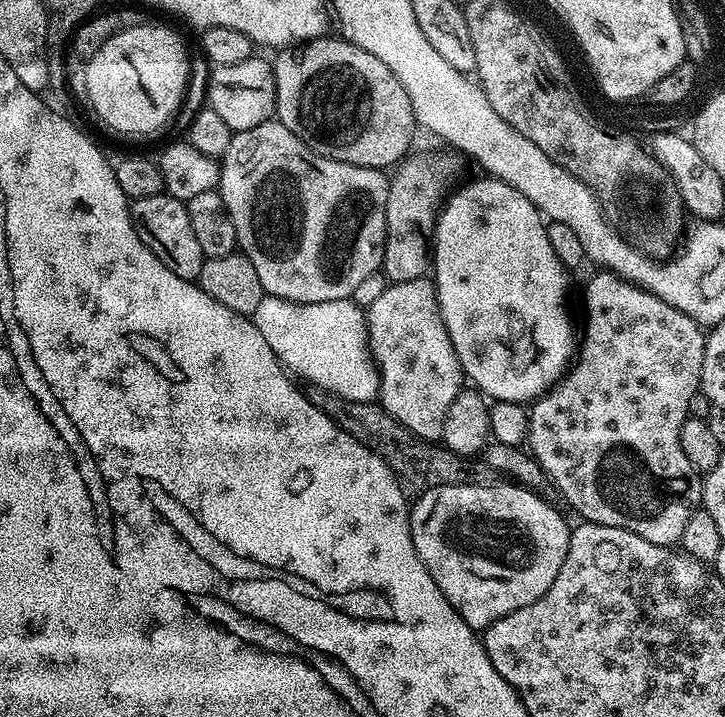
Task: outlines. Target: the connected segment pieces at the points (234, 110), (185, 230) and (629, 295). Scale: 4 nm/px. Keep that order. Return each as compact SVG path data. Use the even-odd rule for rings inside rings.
M252 55L246 62L234 62L234 66L215 66L211 69L212 77L208 80L207 107L213 108L230 126L233 134L262 126L262 122L273 119L276 115L276 79L269 61L259 60L259 55Z
M167 194L142 198L131 201L132 225L142 238L146 250L166 266L166 270L174 270L178 278L183 280L199 281L200 271L206 257L202 254L202 246L198 246L198 237L194 235L194 229L190 226L190 214L185 201Z
M600 270L595 274L597 276L584 288L584 336L582 332L582 339L578 344L578 355L563 378L531 405L528 413L526 444L536 461L542 466L544 473L548 475L554 488L556 484L557 490L564 495L565 502L587 523L618 526L622 530L630 530L634 534L646 538L646 542L672 546L679 541L690 514L698 504L698 474L690 466L686 454L682 454L680 427L682 422L689 417L690 398L694 398L694 394L700 391L700 375L702 374L706 336L701 325L696 324L689 316L682 314L674 306L662 302L662 298L654 298L654 294L636 287L635 284L621 279L620 276L613 275L612 272Z

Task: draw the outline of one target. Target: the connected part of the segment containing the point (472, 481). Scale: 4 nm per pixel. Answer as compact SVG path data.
M313 387L307 389L306 395L310 402L314 402L314 406L318 406L318 410L325 412L339 428L346 430L350 438L362 442L371 452L378 454L378 458L382 458L382 462L386 462L386 466L390 466L409 489L410 487L423 490L438 486L490 486L501 483L500 472L486 466L482 458L459 456L454 450L444 447L443 443L424 440L406 426L402 426L402 422L398 422L387 410L381 408L379 403L354 402Z

